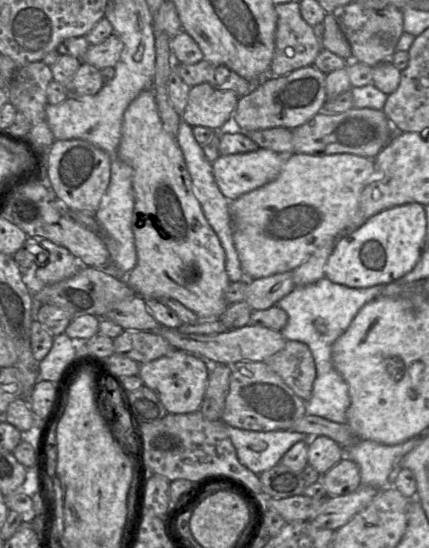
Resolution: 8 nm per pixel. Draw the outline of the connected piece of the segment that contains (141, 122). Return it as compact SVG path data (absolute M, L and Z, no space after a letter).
M152 89L141 92L124 112L118 156L133 169L132 229L137 263L125 278L127 284L143 299L171 298L196 313L200 320L219 319L228 307L224 299L230 284L225 252L193 193L190 174L177 139L163 127Z

